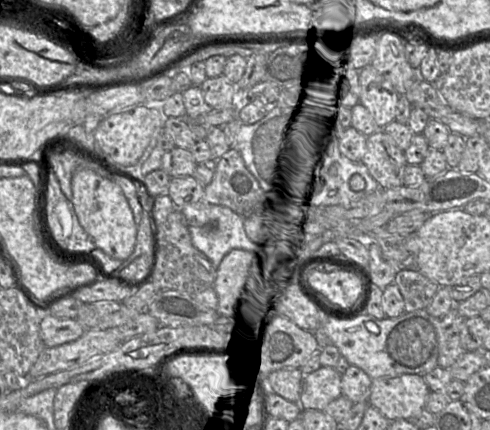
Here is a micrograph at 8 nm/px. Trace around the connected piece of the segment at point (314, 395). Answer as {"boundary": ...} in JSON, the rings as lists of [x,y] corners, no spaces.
{"boundary":[[[320,367],[303,380],[299,405],[302,410],[324,410],[342,395],[341,374],[334,367]]]}

